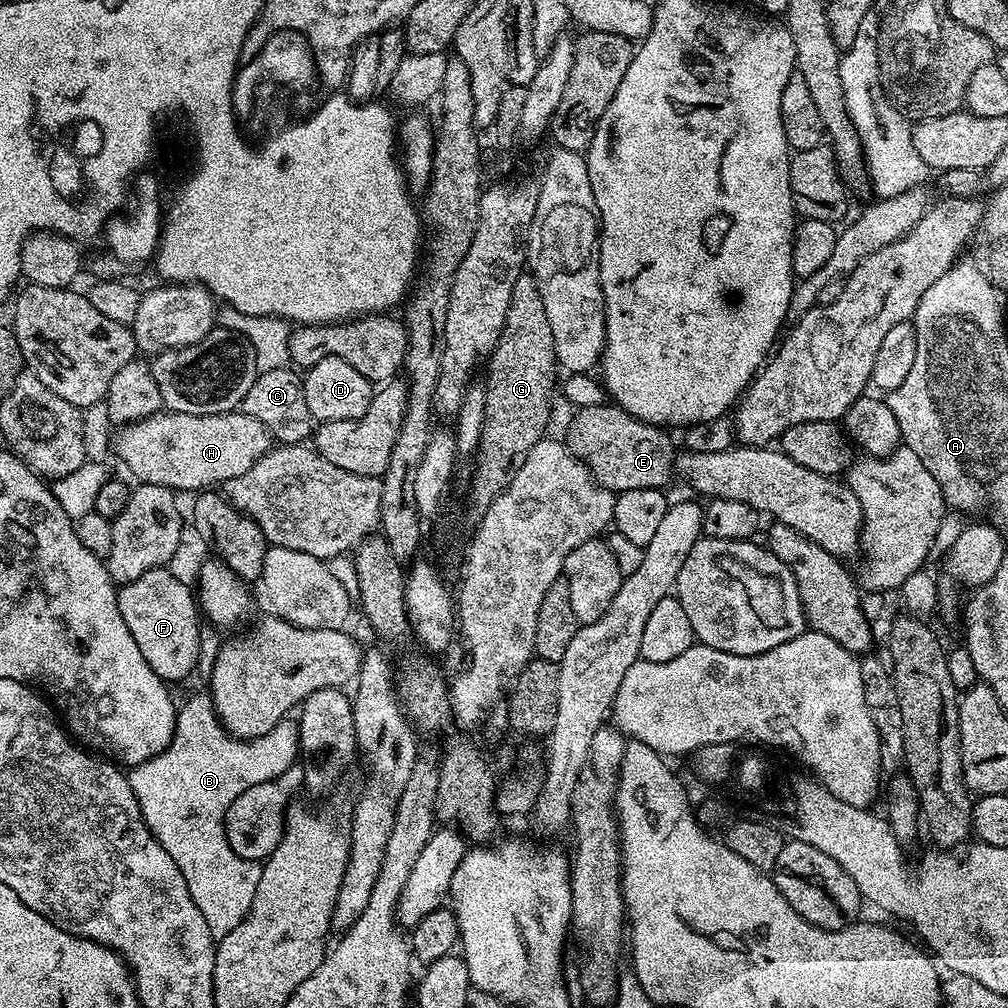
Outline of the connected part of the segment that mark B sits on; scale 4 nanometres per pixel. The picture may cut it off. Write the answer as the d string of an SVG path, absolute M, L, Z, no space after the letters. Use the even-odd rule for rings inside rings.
M201 690L188 696L177 707L176 729L170 746L154 758L131 765L126 775L146 826L156 841L170 854L174 866L186 878L186 890L194 898L194 906L202 910L213 941L219 942L246 918L258 881L262 879L263 863L243 860L228 844L224 835L224 813L234 798L250 786L279 780L300 756L300 725L285 718L266 734L253 740L231 736L216 717L212 697Z

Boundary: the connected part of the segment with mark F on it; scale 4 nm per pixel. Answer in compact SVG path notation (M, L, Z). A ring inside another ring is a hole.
M167 567L155 568L142 578L134 578L134 582L119 585L116 597L118 598L118 610L122 610L122 618L126 626L130 626L130 634L134 634L134 642L138 642L138 650L142 650L142 658L158 674L161 680L184 680L196 668L200 660L200 624L202 625L202 613L198 607L197 597L193 589L188 588L175 576L168 572Z

